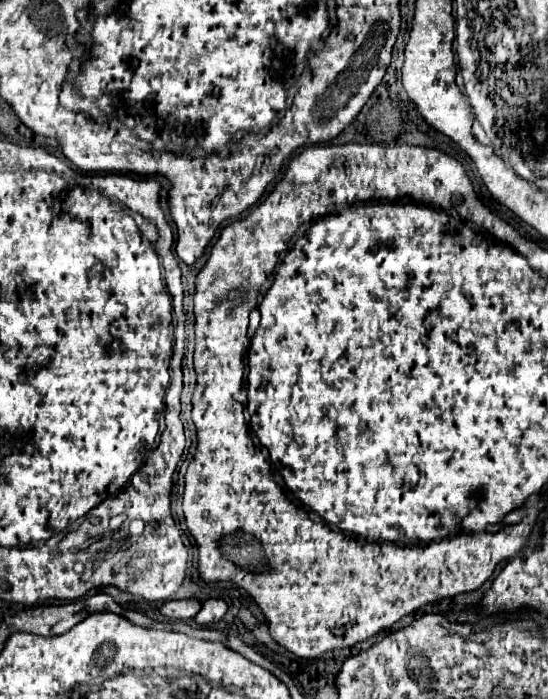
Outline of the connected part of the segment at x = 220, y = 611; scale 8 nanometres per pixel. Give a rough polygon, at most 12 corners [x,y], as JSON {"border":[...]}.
{"border":[[222,599],[202,603],[194,619],[198,625],[218,623],[226,613]]}

